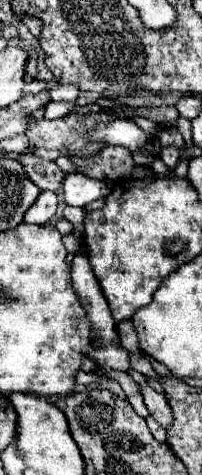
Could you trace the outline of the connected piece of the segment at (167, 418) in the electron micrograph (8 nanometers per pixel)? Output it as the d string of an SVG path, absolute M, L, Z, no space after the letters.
M139 386L139 392L143 394L143 400L145 400L145 406L149 408L149 414L161 424L161 426L169 426L171 424L171 408L165 400L163 394L155 392L151 386Z

